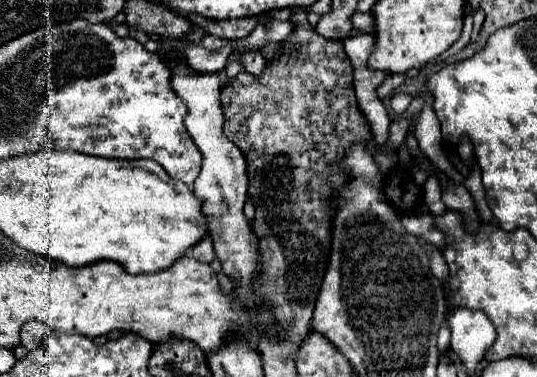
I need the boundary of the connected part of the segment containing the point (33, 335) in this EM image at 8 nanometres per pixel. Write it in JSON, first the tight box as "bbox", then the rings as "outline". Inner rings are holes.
{"bbox":[20,320,48,350],"outline":[[[36,320],[26,322],[26,324],[22,326],[22,330],[20,330],[22,346],[24,346],[26,350],[36,350],[36,348],[40,346],[40,342],[44,340],[46,332],[48,332],[48,328],[46,328],[42,322],[36,322]]]}

